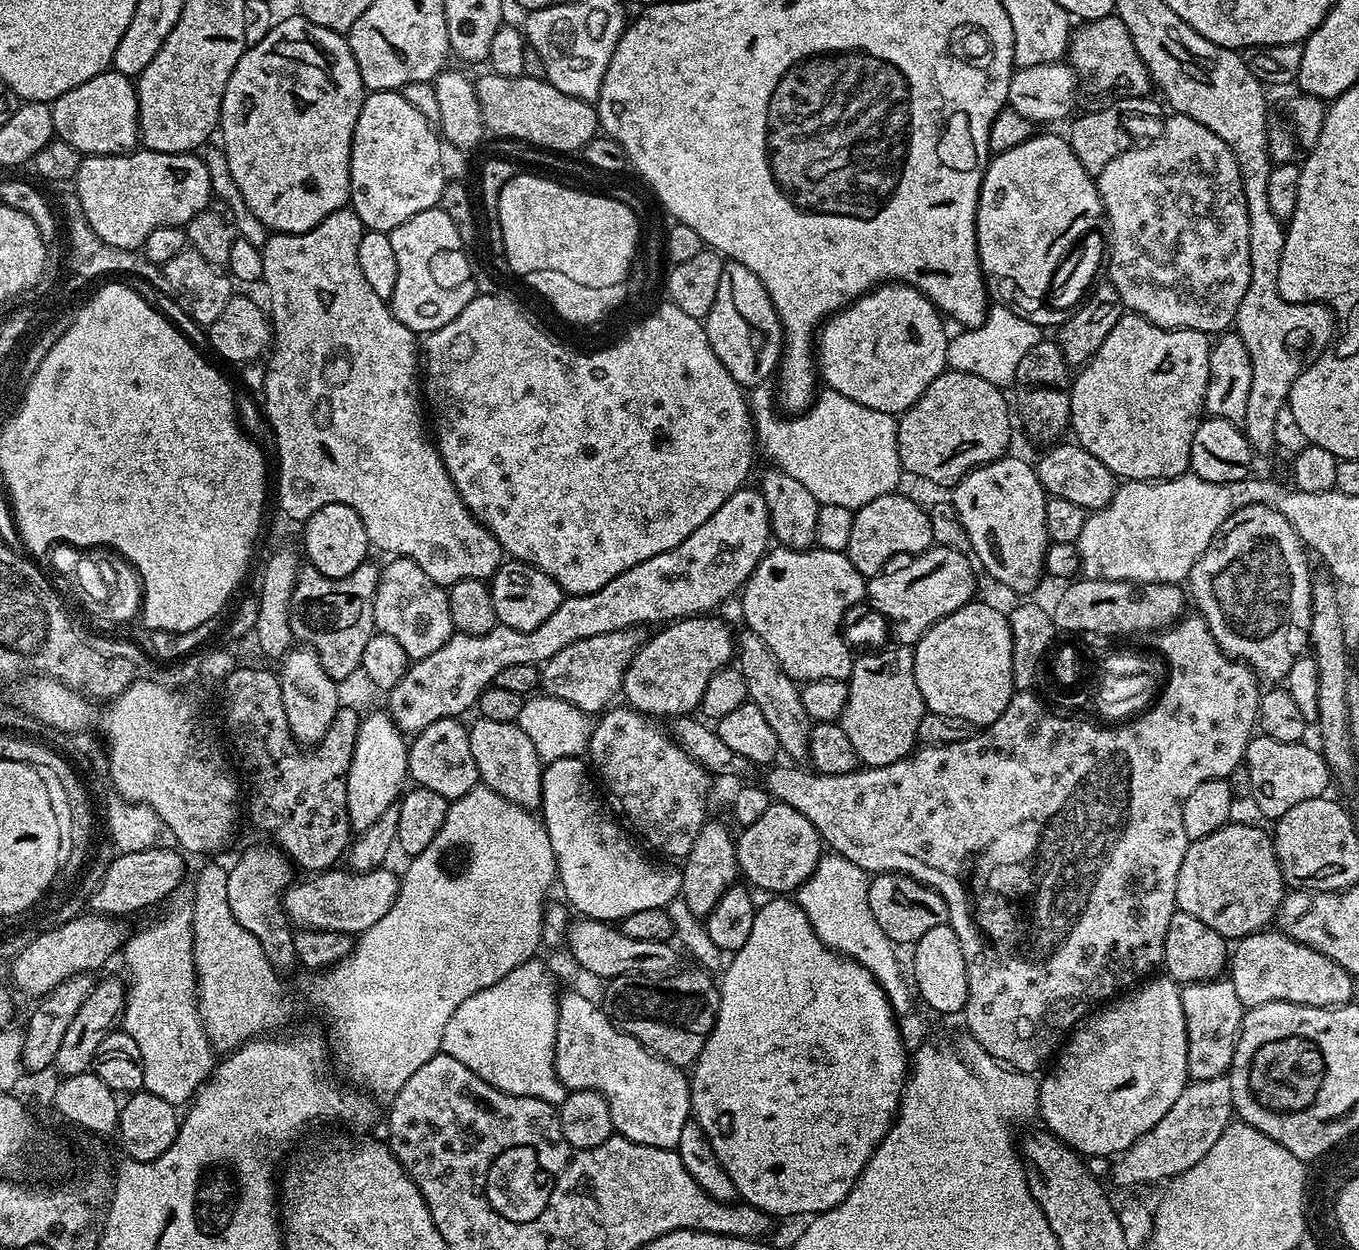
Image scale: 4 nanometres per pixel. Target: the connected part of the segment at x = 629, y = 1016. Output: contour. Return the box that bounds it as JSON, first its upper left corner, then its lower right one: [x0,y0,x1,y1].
[602,966,720,1066]

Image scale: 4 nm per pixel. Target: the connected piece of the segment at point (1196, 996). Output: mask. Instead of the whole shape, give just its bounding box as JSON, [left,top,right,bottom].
[1181,978,1246,1080]

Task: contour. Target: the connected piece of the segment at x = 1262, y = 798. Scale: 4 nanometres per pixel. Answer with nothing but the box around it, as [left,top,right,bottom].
[1243,734,1330,822]

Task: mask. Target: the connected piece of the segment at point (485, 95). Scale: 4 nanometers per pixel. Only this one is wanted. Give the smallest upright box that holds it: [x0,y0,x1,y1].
[475,75,598,154]

